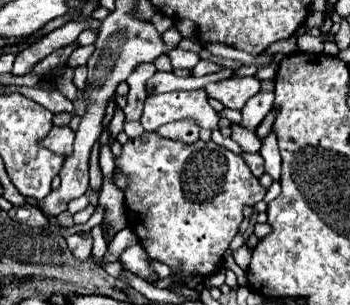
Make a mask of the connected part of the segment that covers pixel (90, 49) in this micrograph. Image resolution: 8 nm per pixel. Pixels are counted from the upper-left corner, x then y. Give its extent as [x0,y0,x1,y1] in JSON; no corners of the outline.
[67,44,95,66]

